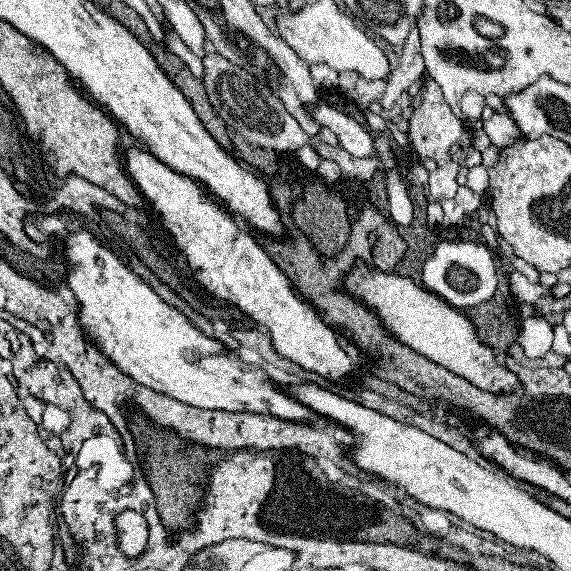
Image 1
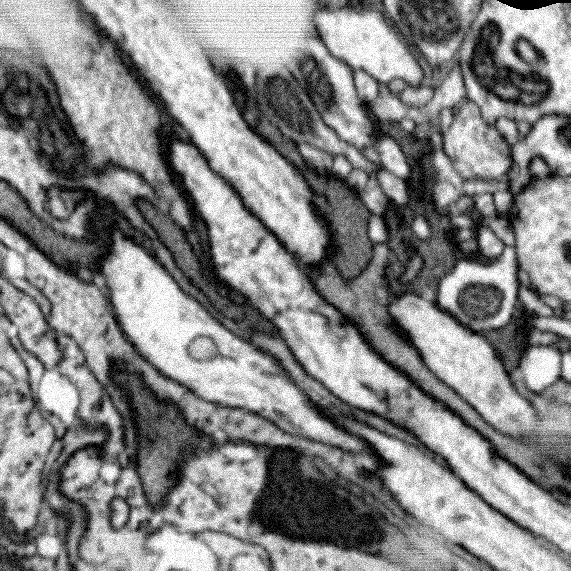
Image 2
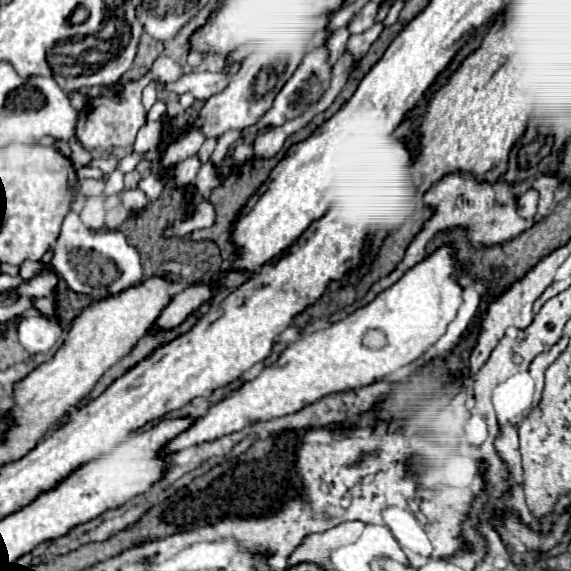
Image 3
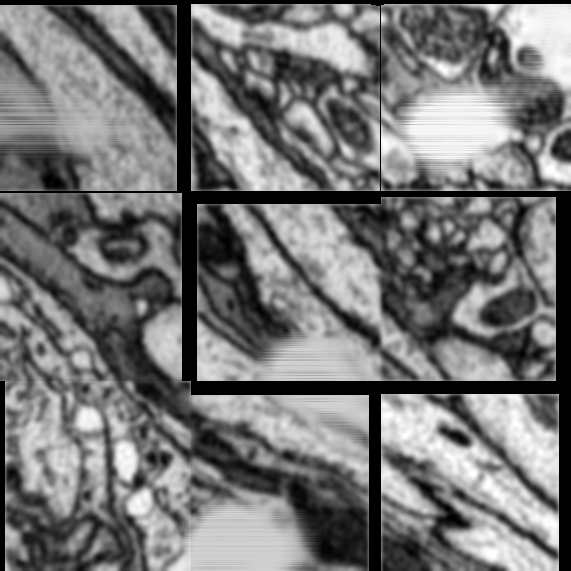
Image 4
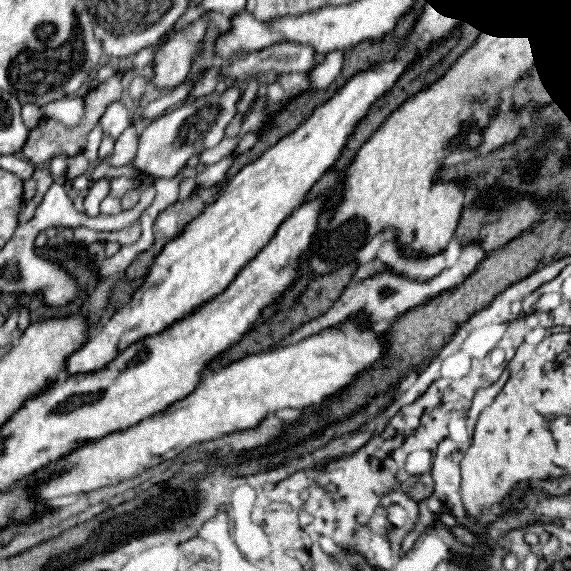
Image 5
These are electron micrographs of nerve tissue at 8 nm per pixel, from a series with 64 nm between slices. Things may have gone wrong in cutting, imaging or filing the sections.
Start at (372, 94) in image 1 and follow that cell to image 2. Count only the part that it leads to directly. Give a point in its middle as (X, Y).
(416, 97)

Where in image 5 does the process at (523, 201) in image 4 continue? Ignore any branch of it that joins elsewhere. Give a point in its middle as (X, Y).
(19, 166)

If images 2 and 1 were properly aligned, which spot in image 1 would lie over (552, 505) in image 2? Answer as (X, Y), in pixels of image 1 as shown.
(564, 470)

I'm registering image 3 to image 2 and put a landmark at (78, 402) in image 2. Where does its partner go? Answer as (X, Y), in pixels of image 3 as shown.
(496, 399)

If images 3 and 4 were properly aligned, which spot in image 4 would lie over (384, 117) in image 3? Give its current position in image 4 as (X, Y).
(223, 150)

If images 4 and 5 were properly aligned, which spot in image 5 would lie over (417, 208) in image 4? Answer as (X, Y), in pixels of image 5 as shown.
(127, 185)

